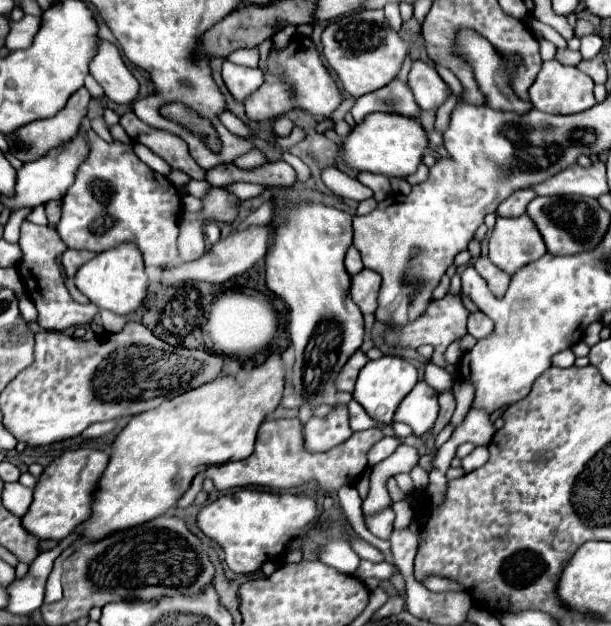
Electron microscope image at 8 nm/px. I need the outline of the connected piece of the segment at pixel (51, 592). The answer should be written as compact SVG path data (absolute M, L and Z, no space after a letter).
M73 546L65 549L62 554L54 562L54 570L52 574L48 576L48 582L46 582L46 596L44 596L44 602L58 602L62 598L62 562L69 557L75 548Z

